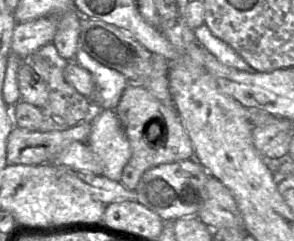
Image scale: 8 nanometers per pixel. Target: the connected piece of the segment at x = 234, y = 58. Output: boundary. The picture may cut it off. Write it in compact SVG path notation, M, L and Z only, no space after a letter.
M206 24L194 29L194 34L196 40L221 63L241 71L256 71L230 45L216 37Z

